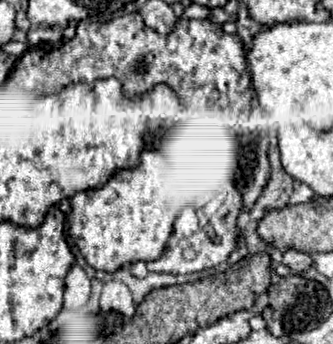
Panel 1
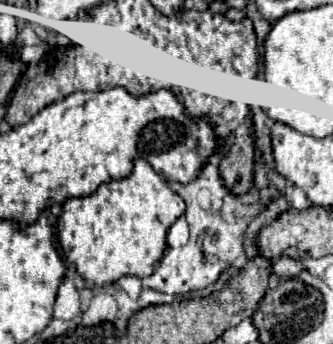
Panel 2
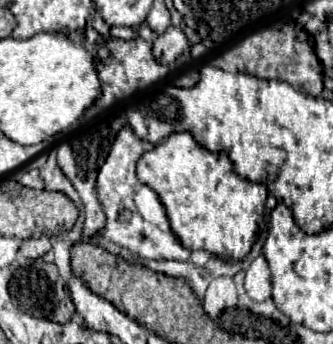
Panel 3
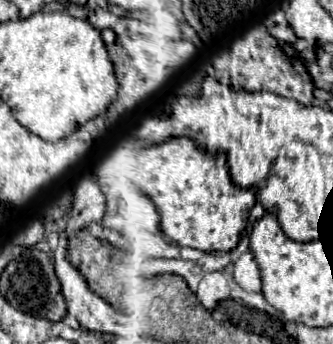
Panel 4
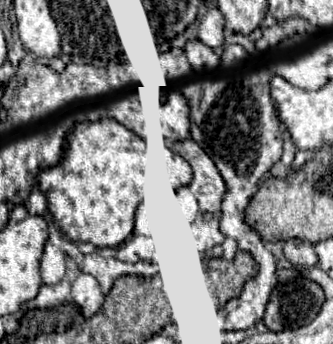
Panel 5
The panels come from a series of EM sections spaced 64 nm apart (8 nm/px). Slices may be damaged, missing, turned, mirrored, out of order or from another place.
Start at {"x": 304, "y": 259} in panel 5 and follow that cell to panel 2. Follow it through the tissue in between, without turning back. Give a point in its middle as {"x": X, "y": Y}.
{"x": 288, "y": 269}

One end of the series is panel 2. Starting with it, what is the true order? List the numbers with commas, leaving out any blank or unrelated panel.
2, 1, 3, 4, 5

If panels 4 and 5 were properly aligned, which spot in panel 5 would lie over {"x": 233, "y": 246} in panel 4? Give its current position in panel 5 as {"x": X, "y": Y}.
{"x": 65, "y": 239}

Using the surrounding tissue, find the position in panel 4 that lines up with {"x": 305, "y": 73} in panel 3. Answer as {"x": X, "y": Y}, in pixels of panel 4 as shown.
{"x": 294, "y": 85}

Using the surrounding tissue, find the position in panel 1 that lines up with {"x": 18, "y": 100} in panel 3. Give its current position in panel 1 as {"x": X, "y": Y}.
{"x": 312, "y": 86}

